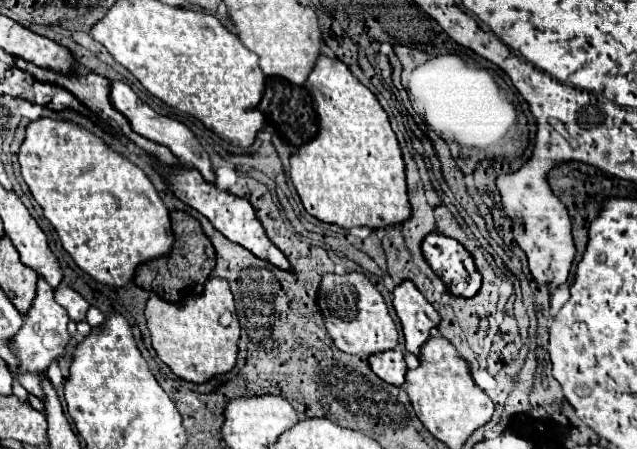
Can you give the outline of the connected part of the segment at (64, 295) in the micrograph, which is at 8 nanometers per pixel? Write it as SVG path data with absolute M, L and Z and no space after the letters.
M60 283L60 285L54 289L54 297L56 297L56 301L68 311L68 315L70 315L72 321L82 321L82 319L86 319L86 311L88 311L90 303L88 303L78 291L74 291L72 287Z

